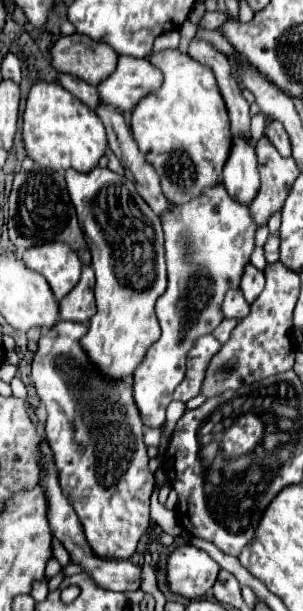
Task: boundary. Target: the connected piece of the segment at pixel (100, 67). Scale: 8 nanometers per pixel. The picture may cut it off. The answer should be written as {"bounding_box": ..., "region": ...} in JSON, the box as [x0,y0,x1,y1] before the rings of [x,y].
{"bounding_box":[50,33,118,85],"region":[[[80,33],[60,37],[52,45],[50,57],[56,71],[70,73],[90,85],[98,85],[104,77],[108,77],[118,61],[118,55],[112,53],[108,45],[88,41],[88,37]]]}

